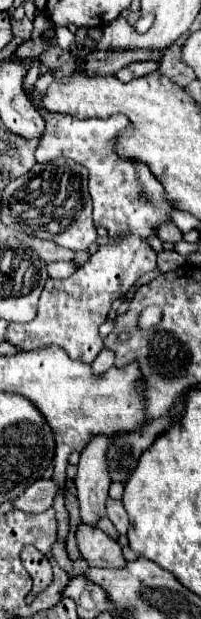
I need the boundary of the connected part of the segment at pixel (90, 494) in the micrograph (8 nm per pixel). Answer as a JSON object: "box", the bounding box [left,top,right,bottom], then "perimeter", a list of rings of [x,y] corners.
{"box":[76,435,114,525],"perimeter":[[[96,435],[80,455],[76,487],[80,501],[80,515],[86,525],[96,525],[104,517],[104,499],[108,497],[108,461],[106,453],[114,443],[114,435]]]}

